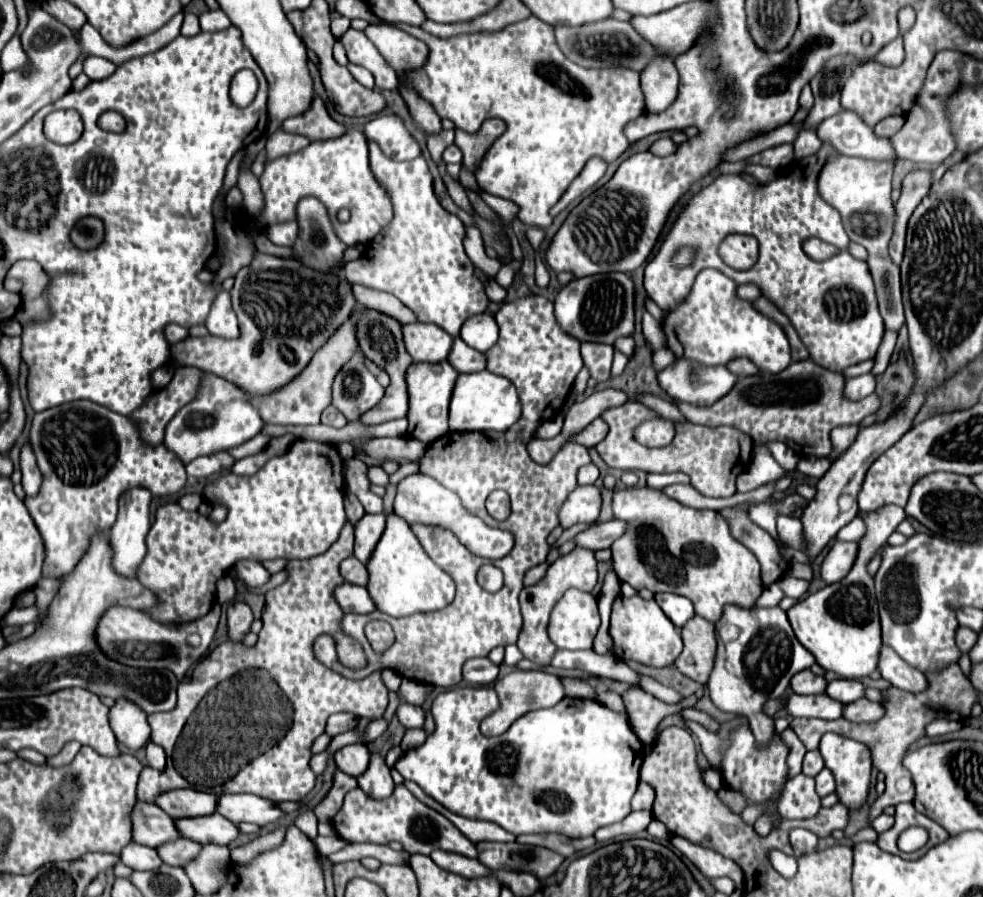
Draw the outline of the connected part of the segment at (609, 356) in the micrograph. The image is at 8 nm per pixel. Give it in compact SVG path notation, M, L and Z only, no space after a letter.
M581 342L581 356L585 366L591 372L591 378L597 382L605 382L611 376L611 360L613 360L613 346L595 344L595 342Z

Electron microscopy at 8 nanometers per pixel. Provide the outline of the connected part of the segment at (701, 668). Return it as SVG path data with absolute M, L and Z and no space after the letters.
M693 616L683 628L683 652L675 660L675 668L695 682L707 684L715 658L715 626L701 616Z

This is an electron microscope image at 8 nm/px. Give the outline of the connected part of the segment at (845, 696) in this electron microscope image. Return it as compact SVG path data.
M831 680L827 684L825 694L841 704L849 704L849 702L863 698L863 690L865 690L865 686L859 682L853 682L853 680Z

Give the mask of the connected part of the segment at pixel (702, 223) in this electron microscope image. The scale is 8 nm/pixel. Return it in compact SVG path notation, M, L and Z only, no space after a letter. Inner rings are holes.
M829 146L817 154L817 166L811 174L801 172L779 176L763 186L751 186L739 176L727 174L693 196L669 230L657 256L645 266L645 290L649 298L661 310L669 312L687 298L701 270L717 268L735 284L759 286L761 296L769 298L789 318L801 342L809 350L811 360L815 360L819 366L833 372L843 372L847 366L875 358L871 374L883 374L893 354L897 334L885 332L883 328L873 280L867 264L863 262L867 258L865 248L855 242L849 244L849 236L841 224L839 212L823 202L817 194L817 176L827 156ZM729 234L749 234L757 238L759 260L753 268L739 272L723 264L717 250L723 238ZM811 236L837 246L841 252L825 262L811 260L801 250L801 242ZM679 248L695 248L695 258L689 266L679 268L671 262Z

